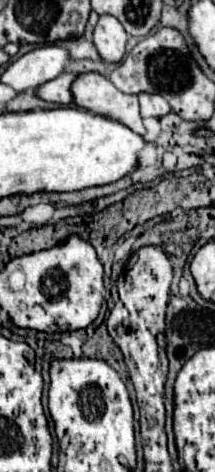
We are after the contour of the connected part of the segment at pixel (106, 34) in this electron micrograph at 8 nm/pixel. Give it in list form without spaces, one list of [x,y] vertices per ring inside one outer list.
[[[100,16],[94,28],[94,46],[104,62],[120,62],[126,52],[128,34],[114,16]]]

